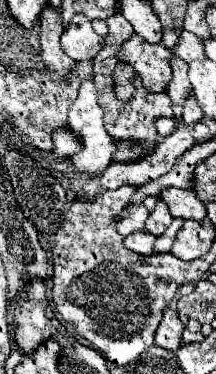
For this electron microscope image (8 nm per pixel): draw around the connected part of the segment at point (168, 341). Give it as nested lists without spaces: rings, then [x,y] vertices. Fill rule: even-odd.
[[[168,308],[168,310],[164,310],[164,318],[156,330],[156,344],[160,348],[176,352],[182,346],[182,342],[180,342],[182,332],[184,332],[184,324],[180,322],[178,314],[172,308]]]

